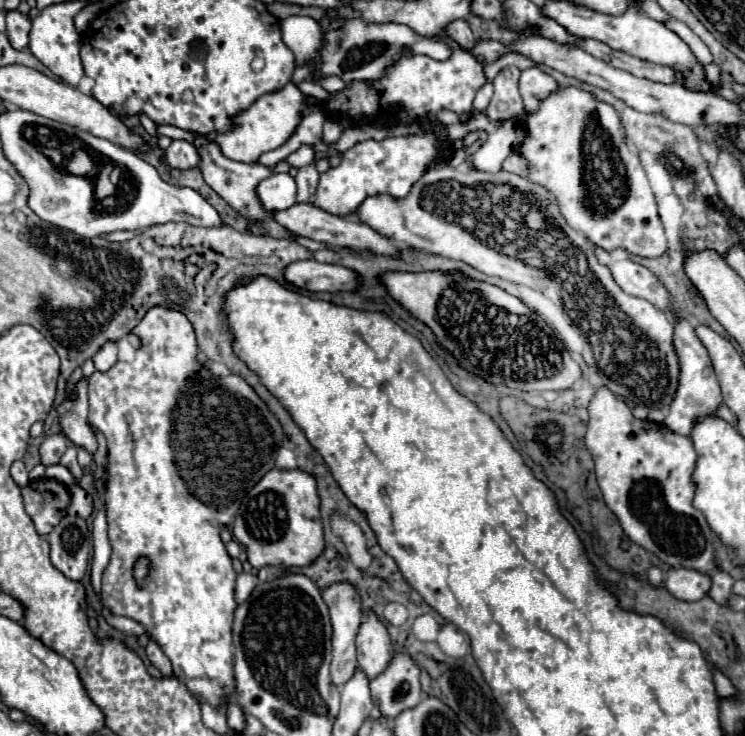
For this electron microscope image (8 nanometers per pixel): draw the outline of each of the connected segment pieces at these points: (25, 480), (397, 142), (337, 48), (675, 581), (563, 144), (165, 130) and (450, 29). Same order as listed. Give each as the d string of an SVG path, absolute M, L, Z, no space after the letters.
M16 460L12 464L10 474L20 488L25 487L30 481L29 472L22 460Z
M410 135L410 137L392 137L384 141L362 141L348 149L342 163L334 169L328 169L320 175L318 191L316 191L316 207L324 211L332 211L340 217L352 217L356 207L368 197L376 193L388 193L396 197L408 195L412 183L424 175L430 159L438 155L434 147L434 135Z
M348 19L338 29L328 29L322 33L322 47L318 49L318 57L310 63L300 65L294 71L294 83L300 85L306 79L320 81L322 77L336 75L344 83L352 81L378 81L386 75L386 71L398 63L402 55L428 55L436 61L446 61L452 55L452 47L448 47L440 37L424 37L412 31L408 25L400 23L368 23L364 19Z
M670 567L666 571L664 585L668 585L668 593L674 595L676 599L698 601L708 593L710 579L708 579L708 575L700 575L698 571Z
M558 87L558 91L540 101L540 107L536 111L524 111L522 123L526 135L518 151L528 161L528 179L554 193L560 213L572 229L582 231L592 243L604 247L606 251L620 247L640 257L664 255L666 235L658 217L654 193L640 165L638 153L630 151L628 143L624 141L622 123L612 105L600 101L596 95L584 89Z
M156 125L156 133L172 137L172 139L188 139L192 143L192 133L180 129L180 127L174 127L174 125Z
M456 19L456 21L448 23L446 35L450 39L454 39L456 43L472 43L472 39L474 39L474 35L472 35L472 31L464 19Z

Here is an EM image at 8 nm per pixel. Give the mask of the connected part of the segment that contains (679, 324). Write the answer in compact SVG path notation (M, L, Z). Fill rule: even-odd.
M684 313L674 315L674 341L672 341L676 355L680 359L680 381L674 395L674 401L670 403L670 413L664 417L664 427L670 431L676 431L678 435L690 435L692 423L696 423L696 415L712 415L716 407L722 403L720 385L716 381L716 373L712 371L712 363L708 359L706 347L696 339L694 325L688 323L688 317Z

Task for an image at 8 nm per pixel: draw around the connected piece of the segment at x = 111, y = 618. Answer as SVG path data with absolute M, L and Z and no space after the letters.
M108 614L106 616L106 621L115 629L122 631L127 635L139 637L142 634L147 634L150 636L142 625L130 618Z

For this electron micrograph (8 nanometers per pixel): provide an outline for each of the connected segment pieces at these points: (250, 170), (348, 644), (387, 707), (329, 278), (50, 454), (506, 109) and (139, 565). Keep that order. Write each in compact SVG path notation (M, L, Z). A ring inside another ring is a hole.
M194 133L194 147L198 149L198 155L200 155L200 171L204 175L204 181L236 211L240 213L242 217L254 221L254 223L266 223L270 219L268 211L264 209L258 193L256 193L256 187L262 179L270 177L272 175L272 169L262 165L262 163L242 163L242 161L232 161L228 157L222 155L218 143L210 141L206 135L200 135L200 133Z
M334 583L332 587L322 591L322 597L330 609L330 621L332 621L332 665L330 665L330 675L334 685L344 685L348 683L348 679L354 675L358 661L356 661L356 635L358 635L358 627L362 623L362 607L360 607L360 599L356 589L350 583Z
M394 655L392 663L388 665L388 671L370 681L370 695L380 713L388 719L394 719L404 709L416 707L422 701L422 689L420 689L420 671L414 659L410 655Z
M294 261L284 269L284 279L296 289L306 291L354 291L358 287L358 275L346 267L310 261Z
M62 433L48 435L48 437L44 439L42 447L40 447L42 463L44 463L44 465L54 465L54 463L58 463L66 449L68 449L68 439L66 439Z
M504 67L492 81L494 95L486 109L486 115L490 121L518 119L522 115L524 105L522 105L520 93L518 93L518 77L520 77L518 67Z
M138 557L138 561L134 563L134 579L136 579L136 585L138 585L138 587L144 585L146 575L148 575L148 567L150 567L148 557Z

